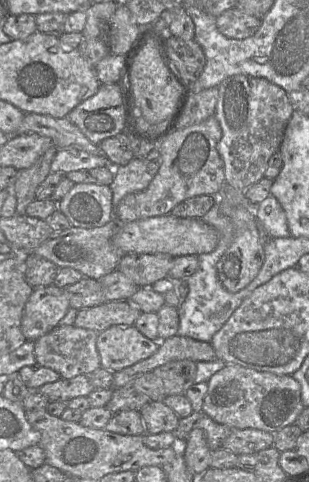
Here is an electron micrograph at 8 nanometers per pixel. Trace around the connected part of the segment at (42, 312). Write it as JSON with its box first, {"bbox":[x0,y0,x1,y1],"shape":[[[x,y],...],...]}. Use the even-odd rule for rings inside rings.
{"bbox":[21,284,69,341],"shape":[[[54,284],[34,288],[22,314],[21,330],[28,341],[35,341],[60,325],[69,310],[65,289]]]}

